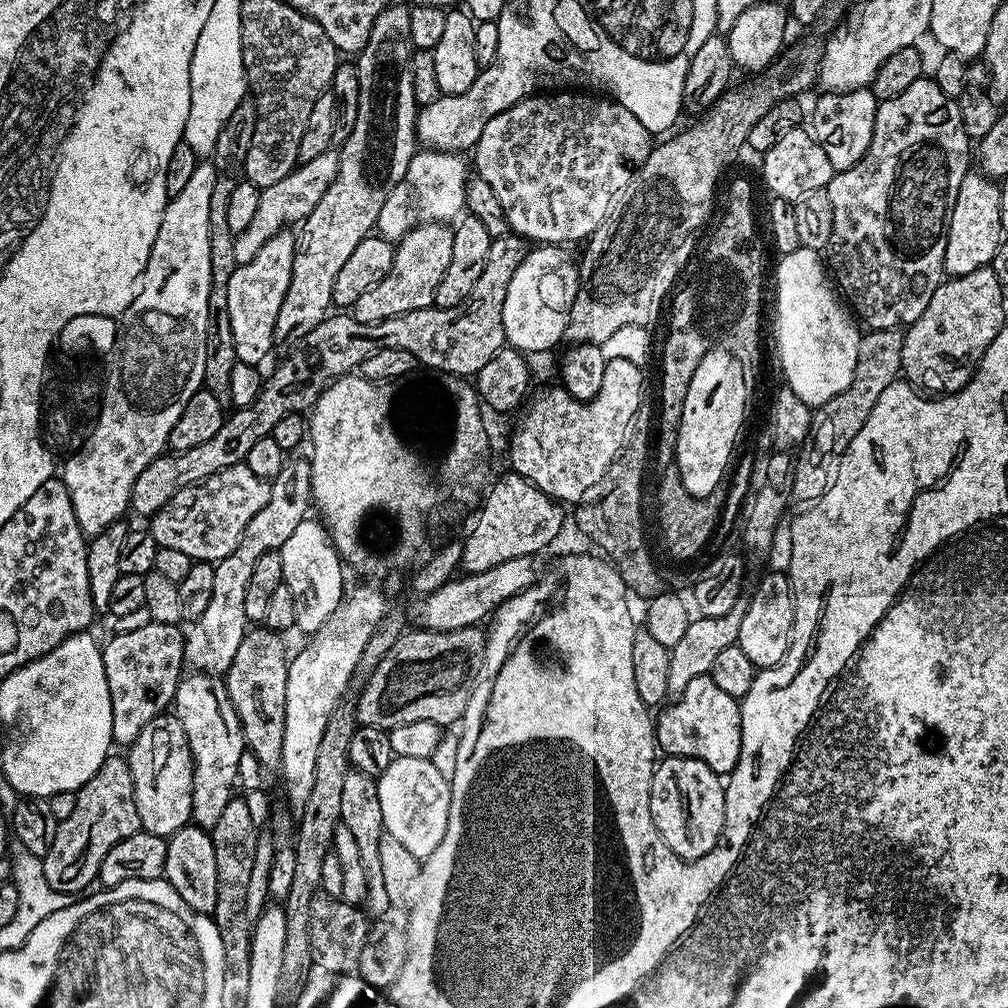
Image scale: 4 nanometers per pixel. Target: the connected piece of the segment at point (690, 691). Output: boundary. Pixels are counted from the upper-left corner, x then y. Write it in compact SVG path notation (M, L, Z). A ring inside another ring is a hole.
M711 675L694 678L664 710L654 720L655 746L664 756L698 758L698 762L706 762L721 778L734 770L742 746L740 706L730 694L714 686Z

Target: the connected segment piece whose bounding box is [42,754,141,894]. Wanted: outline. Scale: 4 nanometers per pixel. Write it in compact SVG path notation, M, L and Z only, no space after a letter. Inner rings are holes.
M109 754L102 762L102 766L98 766L94 778L90 778L90 782L86 782L75 792L76 801L70 818L57 823L54 842L50 842L50 850L42 858L46 882L54 890L73 894L83 893L85 891L83 888L91 880L95 881L99 877L102 858L106 858L106 854L110 854L110 850L114 850L114 846L118 846L122 838L130 838L130 834L141 831L138 806L134 802L134 778L130 774L127 759L123 755L116 755Z

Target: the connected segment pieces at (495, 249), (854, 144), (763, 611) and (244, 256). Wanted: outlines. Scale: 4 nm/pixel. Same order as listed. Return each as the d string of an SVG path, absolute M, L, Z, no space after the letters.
M515 234L495 237L482 278L474 282L474 290L470 290L465 300L453 308L433 306L410 310L377 324L363 324L351 314L329 315L321 324L314 326L306 338L297 342L289 351L292 353L273 370L272 377L263 381L256 401L245 408L235 409L210 442L202 442L202 446L194 446L194 450L185 452L169 451L150 462L150 466L138 474L138 482L134 482L131 511L151 518L186 486L202 482L235 464L243 464L258 438L270 436L274 426L278 426L286 414L307 413L328 385L341 376L355 373L360 363L370 358L370 354L378 354L378 350L406 350L414 354L417 365L425 369L465 378L475 377L476 372L482 370L482 366L486 366L500 348L505 347L502 302L506 302L510 278L514 278L514 270L518 270L525 255L526 244L521 237Z
M871 87L859 88L853 92L824 92L821 100L810 108L810 131L817 142L826 150L836 172L854 166L864 157L874 134L877 98Z
M783 571L768 572L756 584L756 593L747 597L746 614L742 617L742 626L738 629L736 643L750 658L755 668L775 668L782 662L788 644L792 640L794 622L794 602L792 584Z
M329 150L318 154L318 158L310 158L310 162L300 164L292 169L282 182L274 182L274 186L266 186L260 189L258 198L258 211L254 214L254 219L246 226L246 230L235 233L236 241L234 242L234 258L237 264L245 264L266 246L274 234L285 231L289 226L299 225L301 220L305 220L314 206L322 202L322 194L334 182L340 166L340 153L336 150Z

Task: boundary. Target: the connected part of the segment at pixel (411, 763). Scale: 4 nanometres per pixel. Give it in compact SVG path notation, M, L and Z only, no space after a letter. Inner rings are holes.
M395 757L390 766L376 780L378 798L374 801L382 810L382 822L387 835L398 838L410 854L426 858L438 850L442 834L446 834L446 818L450 811L453 785L442 775L431 760Z

